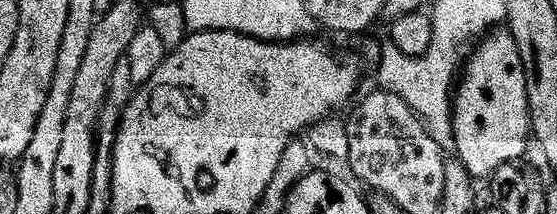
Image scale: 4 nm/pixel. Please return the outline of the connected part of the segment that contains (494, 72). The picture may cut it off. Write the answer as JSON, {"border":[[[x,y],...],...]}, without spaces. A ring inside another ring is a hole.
{"border":[[[494,30],[469,53],[456,88],[454,102],[454,147],[457,159],[474,178],[489,178],[500,166],[521,161],[526,143],[531,143],[532,129],[528,94],[524,78],[524,62],[520,62],[520,50],[516,50],[516,38],[509,30]]]}

